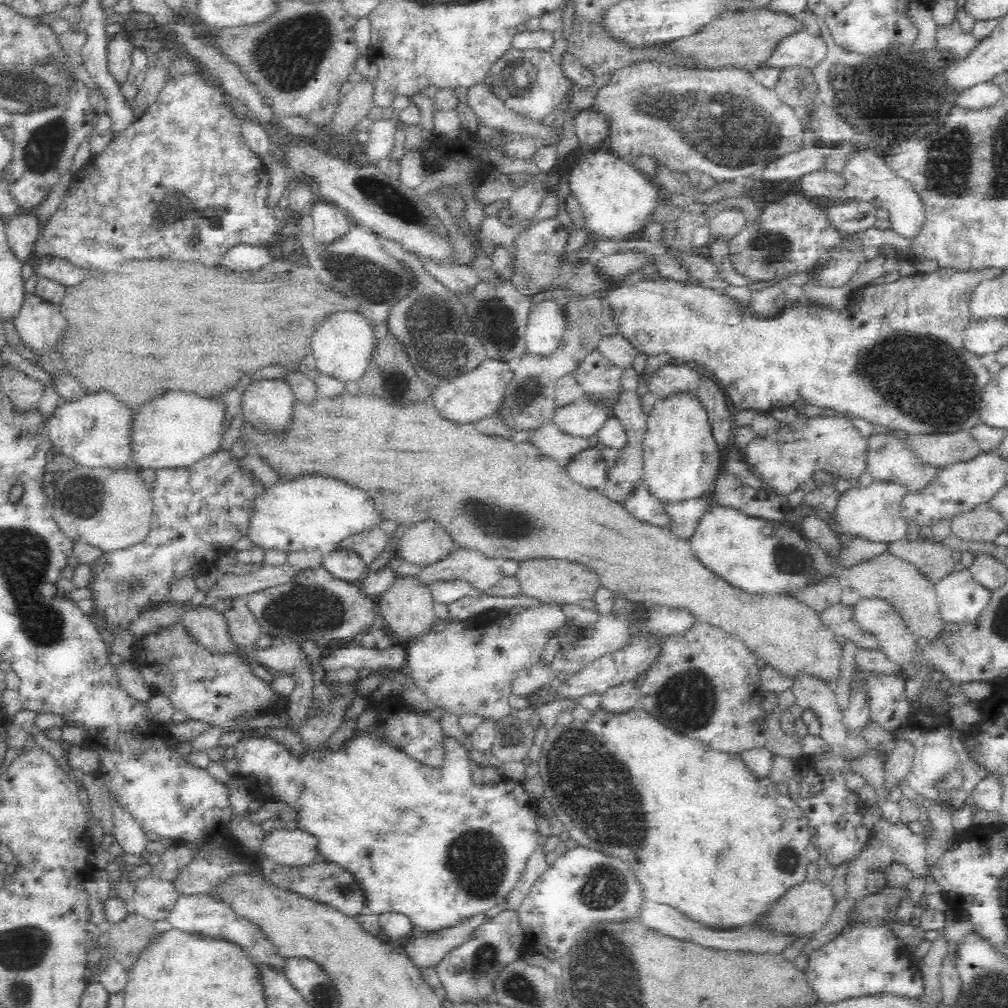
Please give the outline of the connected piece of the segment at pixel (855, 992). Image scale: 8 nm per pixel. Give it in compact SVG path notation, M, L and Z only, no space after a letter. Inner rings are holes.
M844 928L840 936L826 946L815 950L808 957L808 966L803 971L806 982L814 996L820 1002L838 1002L842 998L856 998L859 996L874 996L878 994L891 994L904 1000L920 1000L925 993L925 982L922 969L907 959L906 953L898 944L890 929L881 928Z

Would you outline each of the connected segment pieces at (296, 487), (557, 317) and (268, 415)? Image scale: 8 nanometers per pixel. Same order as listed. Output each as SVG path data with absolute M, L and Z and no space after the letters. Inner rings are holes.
M302 476L260 489L247 510L245 537L265 550L327 549L346 536L380 523L371 502L358 490L322 476Z
M540 298L534 304L529 315L529 324L525 332L528 355L547 355L558 348L566 324L562 307Z
M252 380L242 394L243 418L256 426L281 429L295 401L292 394L290 386L283 380Z

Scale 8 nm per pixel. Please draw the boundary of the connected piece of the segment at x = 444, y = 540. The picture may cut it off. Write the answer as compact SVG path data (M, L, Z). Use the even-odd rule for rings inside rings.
M424 521L405 528L398 554L405 563L423 567L444 560L455 548L454 540L441 524Z

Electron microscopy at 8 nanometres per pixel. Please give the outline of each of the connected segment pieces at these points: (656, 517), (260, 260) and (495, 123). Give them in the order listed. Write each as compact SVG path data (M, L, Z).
M643 477L629 488L621 503L630 514L641 521L667 526L667 518L661 511L661 502L652 494Z
M238 244L224 254L222 264L230 270L258 270L270 262L270 254L273 252L268 252L268 248L264 246Z
M486 80L471 84L464 94L464 100L475 113L479 121L496 130L509 130L520 133L540 134L546 144L552 144L552 129L521 115L506 106L504 101L492 89Z

